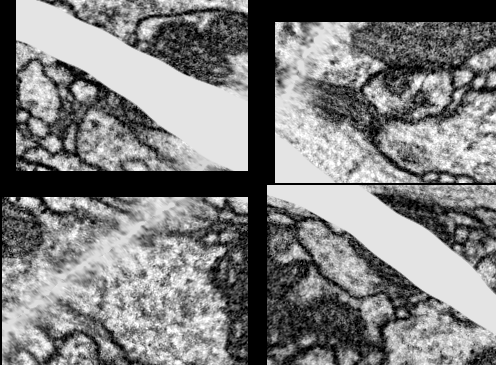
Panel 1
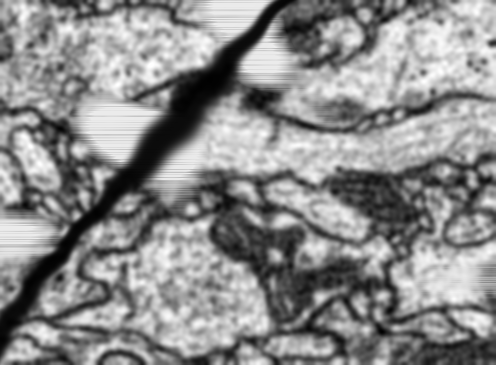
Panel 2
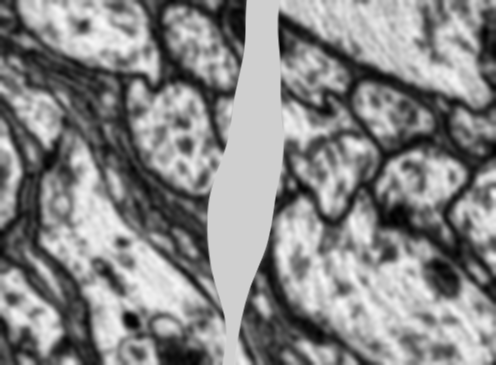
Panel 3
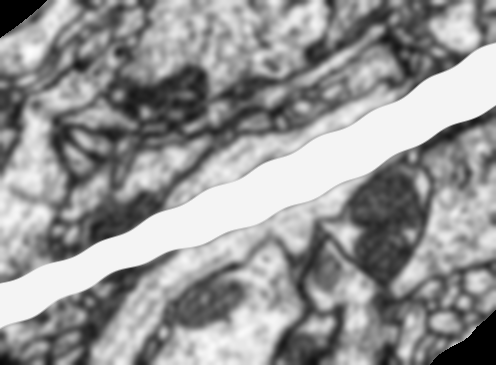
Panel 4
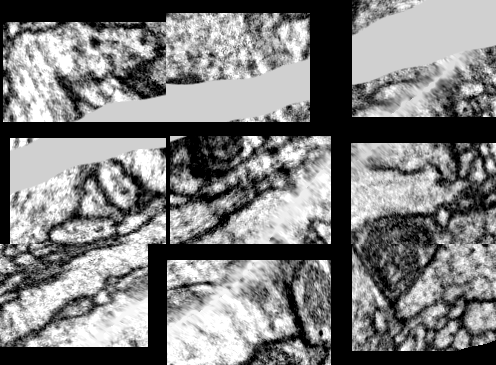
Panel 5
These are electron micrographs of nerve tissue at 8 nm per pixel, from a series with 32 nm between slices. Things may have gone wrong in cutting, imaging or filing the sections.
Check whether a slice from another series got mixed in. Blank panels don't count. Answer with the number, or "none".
3

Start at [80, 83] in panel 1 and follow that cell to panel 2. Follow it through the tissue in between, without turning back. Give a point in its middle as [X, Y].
[82, 150]

